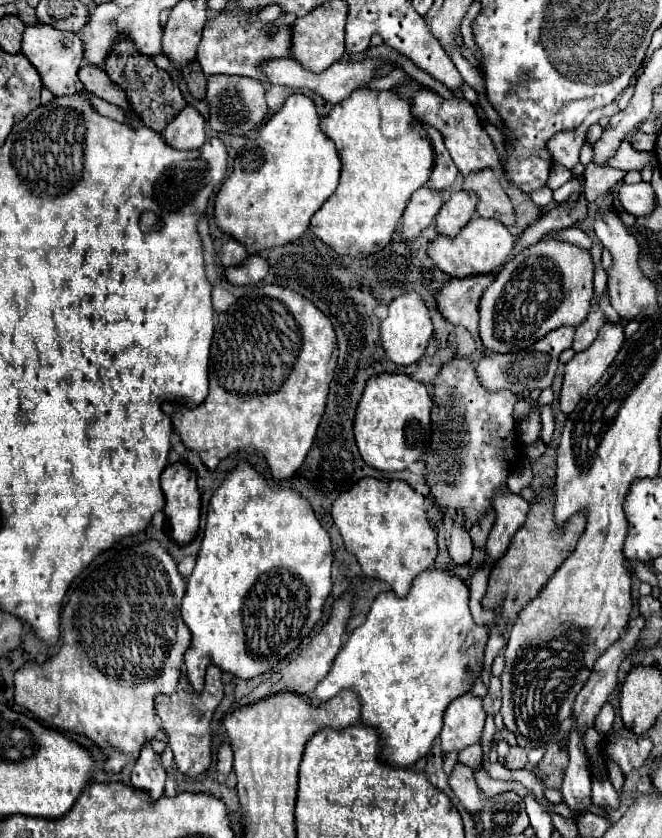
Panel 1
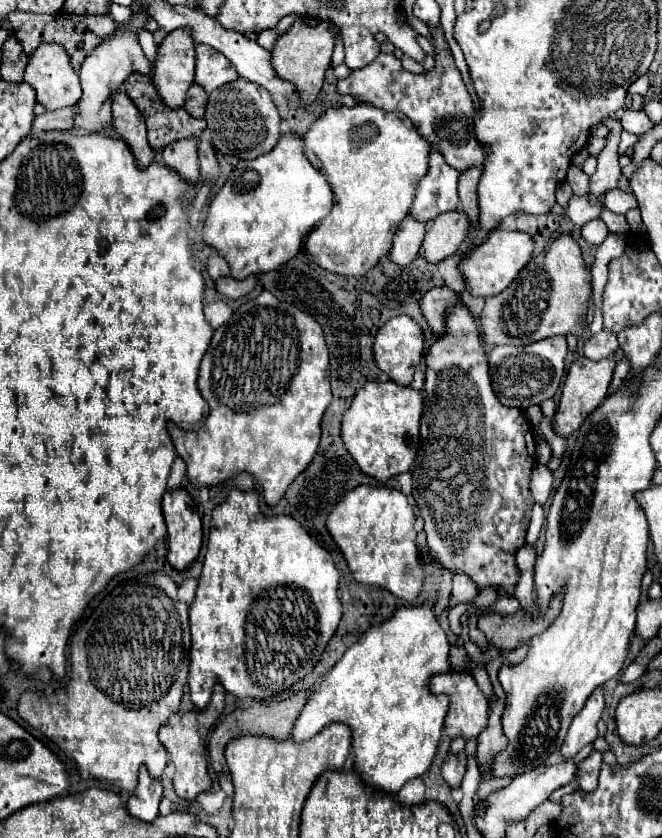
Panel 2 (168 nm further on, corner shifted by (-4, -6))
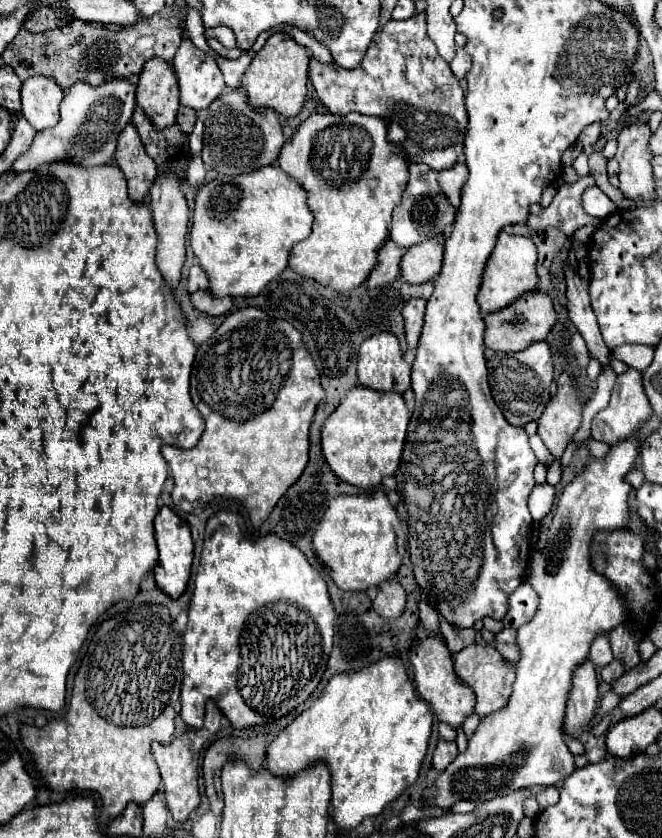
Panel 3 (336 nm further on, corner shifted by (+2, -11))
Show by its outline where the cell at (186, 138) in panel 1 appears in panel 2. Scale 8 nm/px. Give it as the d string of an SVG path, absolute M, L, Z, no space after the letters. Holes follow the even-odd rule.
M189 137L163 149L163 163L175 169L187 181L199 179L199 139Z

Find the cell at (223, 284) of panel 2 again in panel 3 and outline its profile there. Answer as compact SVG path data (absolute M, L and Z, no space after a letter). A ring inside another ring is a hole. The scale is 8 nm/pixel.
M203 290L203 292L191 294L191 304L193 304L199 312L203 312L205 316L217 318L217 316L223 316L223 314L229 312L233 300L231 300L231 298L215 298L215 296L211 296L207 290Z

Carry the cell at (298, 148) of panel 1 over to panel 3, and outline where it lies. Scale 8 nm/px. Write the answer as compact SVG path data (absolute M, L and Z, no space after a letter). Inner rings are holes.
M263 166L251 174L241 176L219 176L203 184L195 194L195 212L191 220L191 248L205 270L209 280L209 292L215 296L257 296L261 290L277 278L289 260L291 248L311 234L313 214L307 206L307 194L291 180L279 166Z

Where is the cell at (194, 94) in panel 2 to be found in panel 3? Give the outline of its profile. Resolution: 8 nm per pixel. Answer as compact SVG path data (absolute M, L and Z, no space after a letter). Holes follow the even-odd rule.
M183 106L179 108L179 114L177 114L177 124L179 124L179 128L183 130L183 134L191 134L191 132L193 132L195 120L197 120L195 110L189 110L189 108L183 108Z

